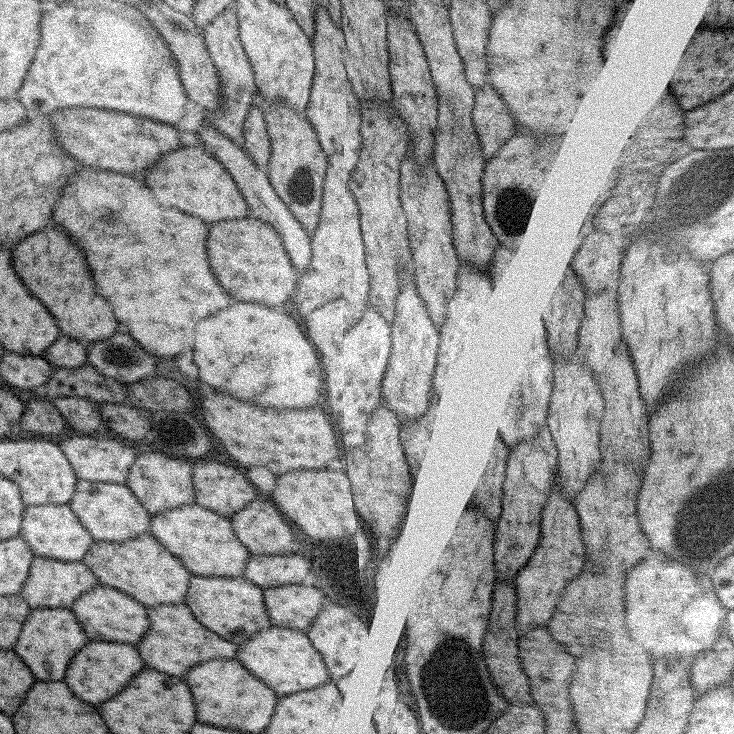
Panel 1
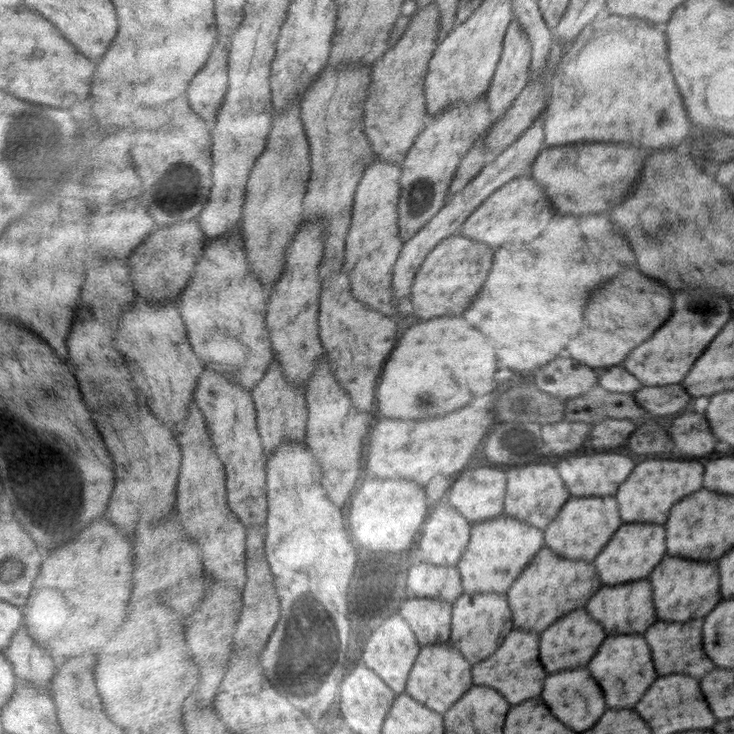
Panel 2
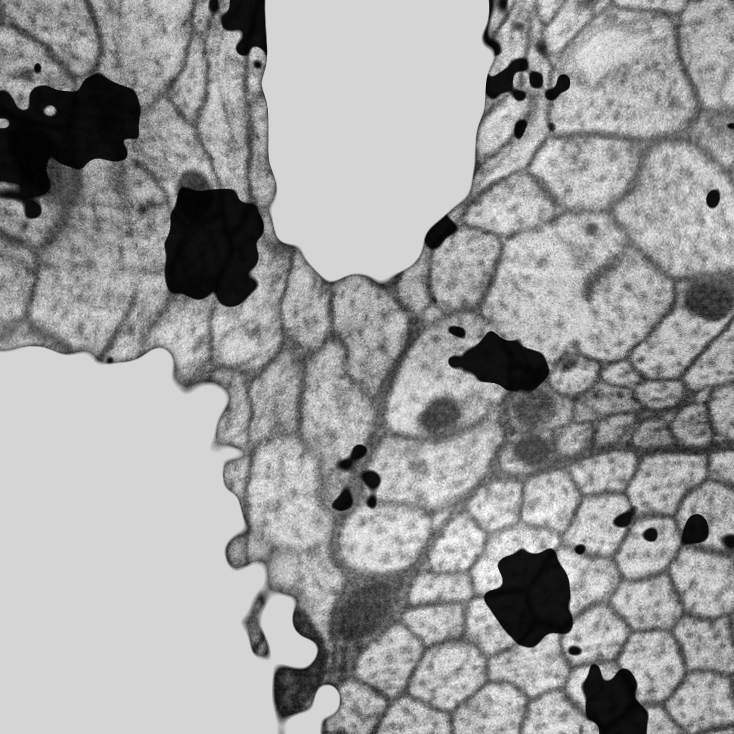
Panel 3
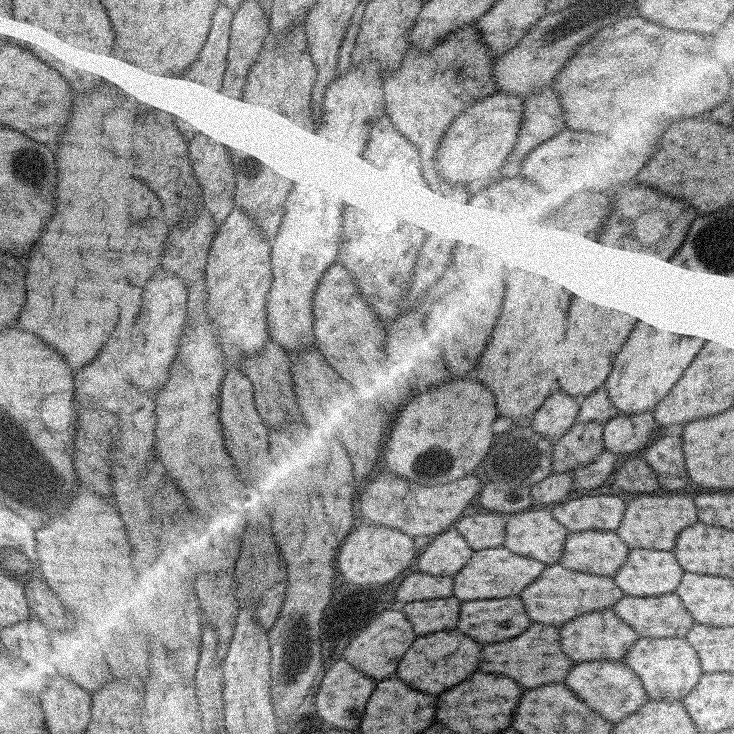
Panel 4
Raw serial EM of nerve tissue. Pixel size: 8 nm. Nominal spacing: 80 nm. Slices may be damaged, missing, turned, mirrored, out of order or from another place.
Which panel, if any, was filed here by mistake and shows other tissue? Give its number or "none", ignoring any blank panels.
none

